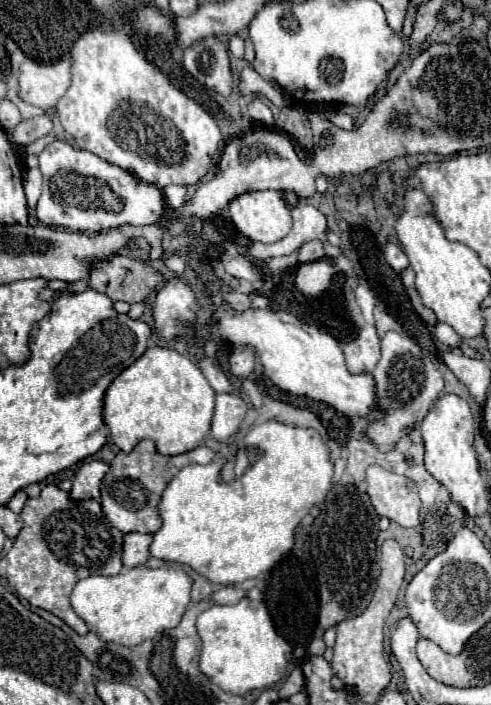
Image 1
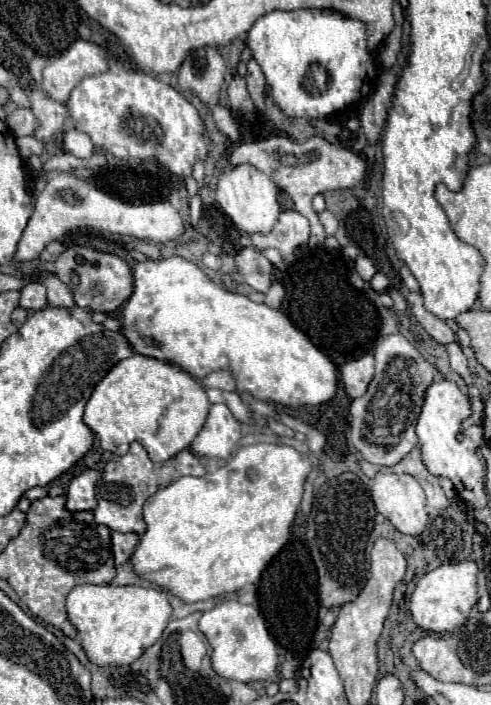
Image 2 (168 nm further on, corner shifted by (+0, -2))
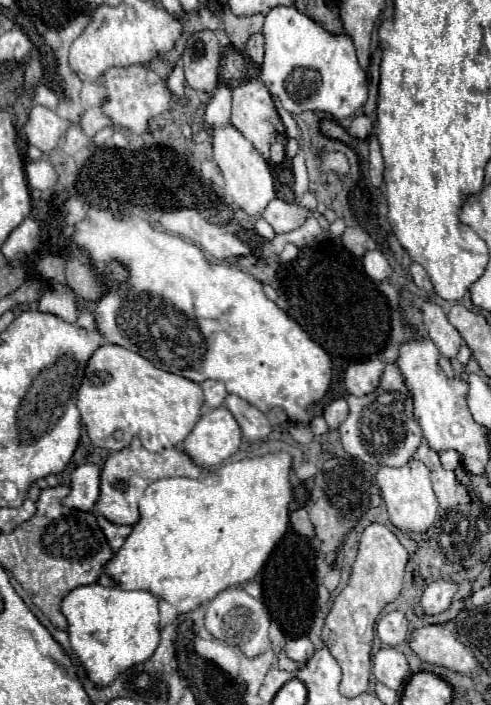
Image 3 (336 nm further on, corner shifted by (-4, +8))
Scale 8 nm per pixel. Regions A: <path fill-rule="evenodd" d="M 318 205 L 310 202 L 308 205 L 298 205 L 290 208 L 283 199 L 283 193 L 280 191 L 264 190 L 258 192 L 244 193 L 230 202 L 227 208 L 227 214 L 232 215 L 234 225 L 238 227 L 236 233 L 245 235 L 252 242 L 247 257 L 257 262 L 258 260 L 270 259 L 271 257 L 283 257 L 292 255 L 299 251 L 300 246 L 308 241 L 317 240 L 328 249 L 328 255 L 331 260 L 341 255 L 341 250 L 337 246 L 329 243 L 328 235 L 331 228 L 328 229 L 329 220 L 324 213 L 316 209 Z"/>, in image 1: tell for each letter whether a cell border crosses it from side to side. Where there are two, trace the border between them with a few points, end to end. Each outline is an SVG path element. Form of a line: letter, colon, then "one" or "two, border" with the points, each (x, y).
A: two, border (291, 208), (292, 226), (281, 239), (271, 243), (252, 242)

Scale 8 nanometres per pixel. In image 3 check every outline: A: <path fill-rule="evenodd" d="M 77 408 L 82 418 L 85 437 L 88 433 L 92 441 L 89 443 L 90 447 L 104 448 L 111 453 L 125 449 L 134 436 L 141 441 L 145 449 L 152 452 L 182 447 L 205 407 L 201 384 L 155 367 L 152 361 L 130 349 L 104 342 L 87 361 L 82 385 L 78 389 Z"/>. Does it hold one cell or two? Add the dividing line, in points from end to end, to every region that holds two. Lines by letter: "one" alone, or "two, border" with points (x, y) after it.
A: one

